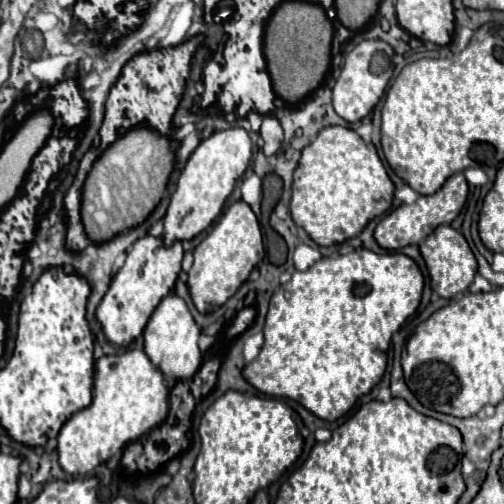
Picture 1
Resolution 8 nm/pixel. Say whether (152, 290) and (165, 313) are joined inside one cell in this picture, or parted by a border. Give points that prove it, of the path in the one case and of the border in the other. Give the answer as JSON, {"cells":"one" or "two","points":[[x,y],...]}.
{"cells":"two","points":[[141,339],[142,332],[147,326],[153,311],[173,290]]}

